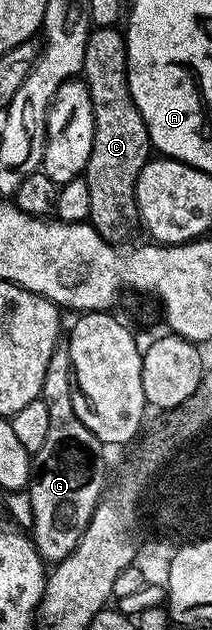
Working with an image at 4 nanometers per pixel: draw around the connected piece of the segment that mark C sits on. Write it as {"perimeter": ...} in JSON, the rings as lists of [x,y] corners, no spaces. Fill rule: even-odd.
{"perimeter":[[[92,29],[89,40],[87,41],[87,51],[85,52],[85,60],[83,61],[81,78],[82,81],[87,83],[87,91],[89,92],[89,96],[93,100],[93,124],[95,125],[95,131],[93,132],[93,152],[89,156],[89,160],[87,161],[87,169],[85,171],[85,177],[87,183],[89,184],[89,212],[91,213],[89,221],[92,228],[94,228],[94,230],[96,230],[102,238],[107,239],[107,241],[109,242],[119,244],[122,243],[122,238],[127,238],[131,233],[134,232],[135,226],[137,230],[137,227],[140,225],[139,209],[137,208],[137,204],[135,203],[135,181],[137,180],[137,176],[141,172],[141,168],[144,164],[146,164],[147,161],[149,161],[153,154],[151,137],[149,136],[149,132],[147,131],[147,125],[145,124],[145,120],[141,116],[141,112],[137,108],[137,104],[133,100],[133,96],[129,92],[129,84],[127,83],[127,40],[122,29]]]}

